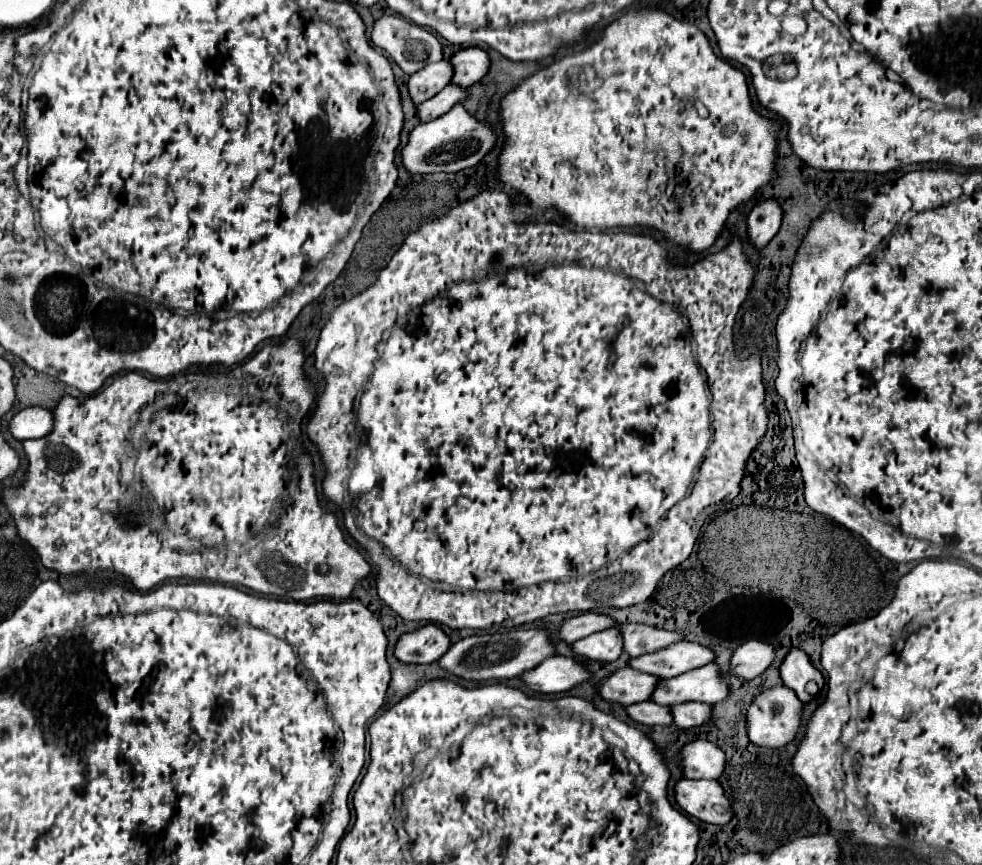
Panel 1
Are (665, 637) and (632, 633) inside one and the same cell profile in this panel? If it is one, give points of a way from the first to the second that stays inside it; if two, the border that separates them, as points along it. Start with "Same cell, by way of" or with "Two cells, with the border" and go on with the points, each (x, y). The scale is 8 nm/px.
Same cell, by way of (648, 634)

